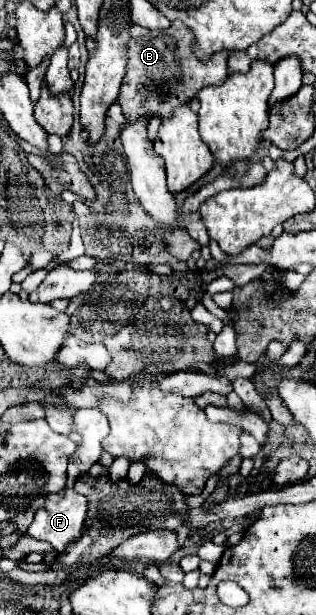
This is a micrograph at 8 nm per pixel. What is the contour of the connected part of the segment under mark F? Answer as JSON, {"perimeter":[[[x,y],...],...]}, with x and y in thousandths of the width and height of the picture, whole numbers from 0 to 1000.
{"perimeter":[[[237,795],[155,802],[142,808],[142,824],[117,828],[85,870],[161,883],[174,896],[193,899],[225,880],[256,873],[269,834],[275,811]]]}

